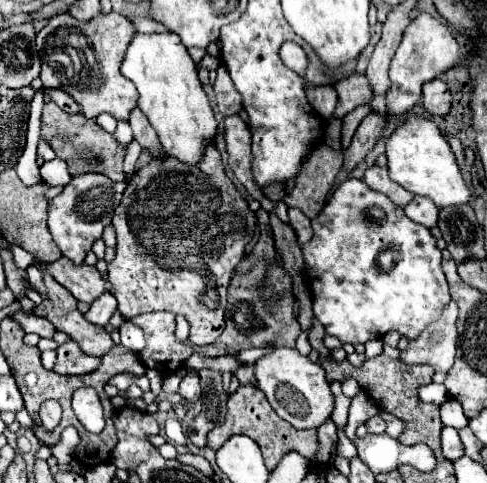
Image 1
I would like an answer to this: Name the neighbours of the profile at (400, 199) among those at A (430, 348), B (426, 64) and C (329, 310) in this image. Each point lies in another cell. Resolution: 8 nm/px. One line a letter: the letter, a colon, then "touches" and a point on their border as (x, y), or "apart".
A: apart
B: apart
C: touches (381, 193)

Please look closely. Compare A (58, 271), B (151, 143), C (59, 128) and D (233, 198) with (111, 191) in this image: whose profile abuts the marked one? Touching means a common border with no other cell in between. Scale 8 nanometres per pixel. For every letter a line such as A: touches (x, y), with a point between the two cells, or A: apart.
A: touches (71, 259)
B: apart
C: touches (99, 174)
D: touches (118, 204)

